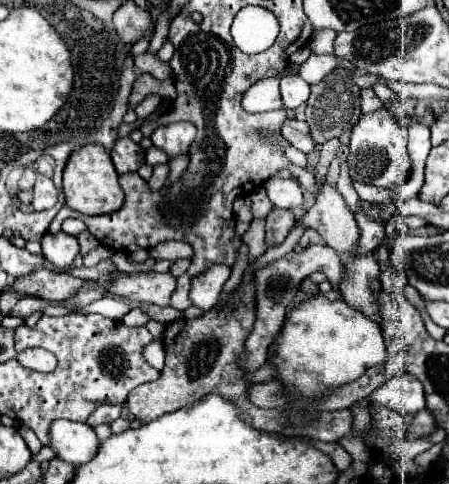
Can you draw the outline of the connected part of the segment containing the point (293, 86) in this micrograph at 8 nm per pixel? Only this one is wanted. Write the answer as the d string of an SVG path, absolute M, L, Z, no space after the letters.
M300 75L280 77L280 93L282 93L284 105L288 109L296 109L298 105L306 103L306 99L310 95L310 85Z

